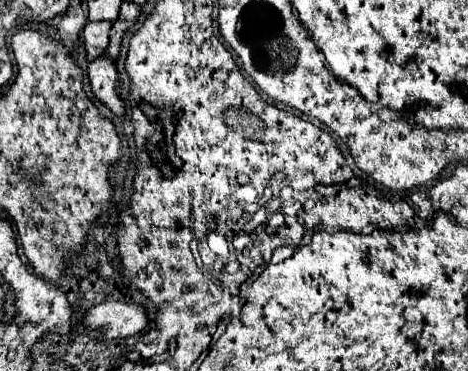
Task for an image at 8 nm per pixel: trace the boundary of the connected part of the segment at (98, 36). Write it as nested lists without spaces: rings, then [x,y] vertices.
[[[88,22],[84,26],[84,44],[86,44],[88,62],[98,58],[108,48],[110,28],[112,28],[112,22]]]

